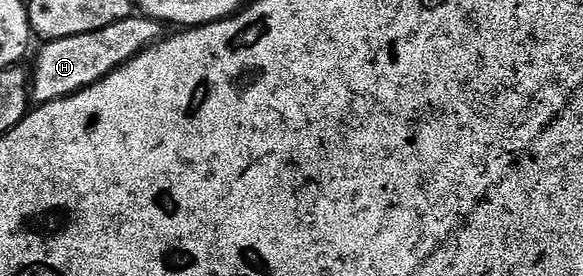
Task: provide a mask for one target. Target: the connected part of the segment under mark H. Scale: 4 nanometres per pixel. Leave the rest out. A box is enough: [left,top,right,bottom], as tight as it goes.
[30,16,162,104]

